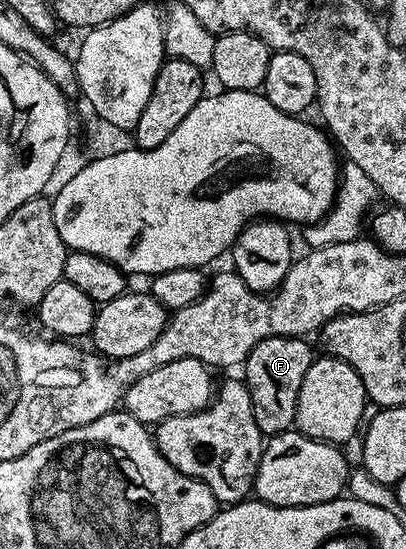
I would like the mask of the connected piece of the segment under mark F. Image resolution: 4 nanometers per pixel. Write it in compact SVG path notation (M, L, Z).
M269 337L252 347L244 362L244 380L252 399L252 411L256 415L256 427L267 438L277 437L294 425L296 403L300 399L300 387L308 367L316 360L316 352L309 340L300 337Z

